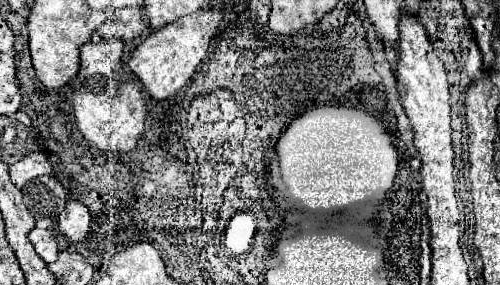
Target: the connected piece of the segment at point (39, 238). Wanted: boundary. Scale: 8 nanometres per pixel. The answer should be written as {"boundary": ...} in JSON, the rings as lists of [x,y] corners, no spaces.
{"boundary":[[[34,228],[30,232],[30,242],[34,244],[38,256],[50,264],[58,258],[58,244],[56,244],[56,238],[52,236],[50,230],[42,230],[42,228]]]}

